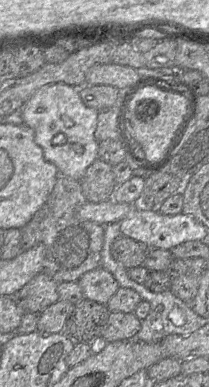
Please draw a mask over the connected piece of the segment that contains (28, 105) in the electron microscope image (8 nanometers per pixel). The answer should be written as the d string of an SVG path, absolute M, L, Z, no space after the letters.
M56 83L38 89L22 107L24 125L33 129L35 142L42 148L44 158L54 164L60 175L80 181L87 168L99 158L99 142L95 138L99 111L87 107L73 86Z

